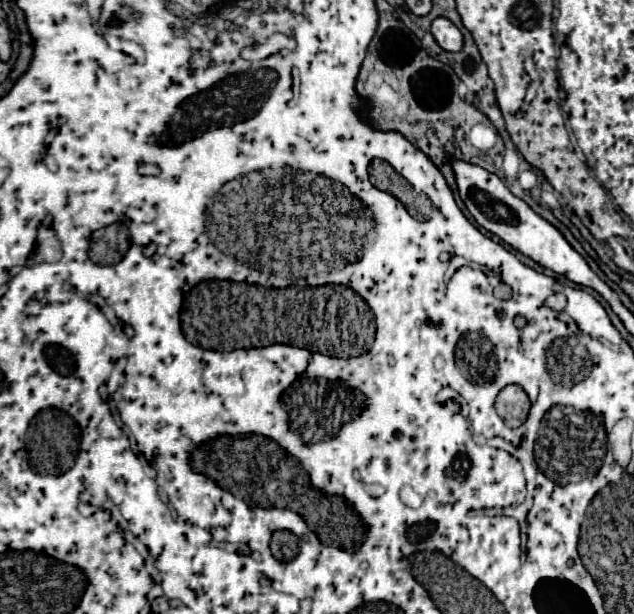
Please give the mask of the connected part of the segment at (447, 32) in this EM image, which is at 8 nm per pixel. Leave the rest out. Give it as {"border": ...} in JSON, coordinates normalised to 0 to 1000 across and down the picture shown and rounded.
{"border":[[[689,28],[680,41],[680,54],[702,83],[724,83],[730,77],[730,54],[705,28]]]}

